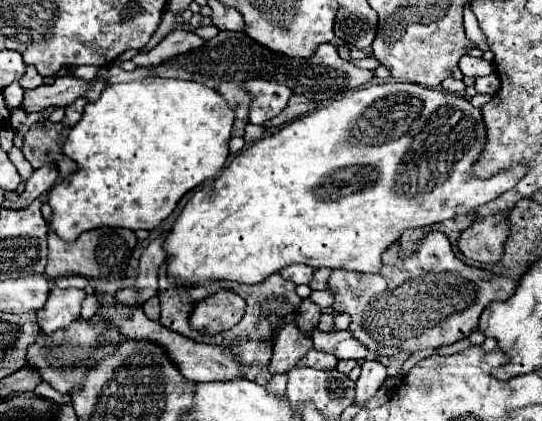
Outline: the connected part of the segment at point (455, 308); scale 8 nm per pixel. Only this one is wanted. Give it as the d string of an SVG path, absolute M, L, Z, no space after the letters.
M427 234L417 252L409 258L401 258L401 246L395 242L383 254L383 266L377 274L361 274L349 270L333 270L327 282L329 292L335 298L333 310L339 314L349 314L351 324L349 332L367 346L369 352L377 352L377 348L393 346L399 350L425 350L449 346L457 340L467 338L477 330L481 312L495 300L507 300L515 292L515 282L511 278L493 276L487 270L471 268L453 256L453 250L447 236L443 234Z

